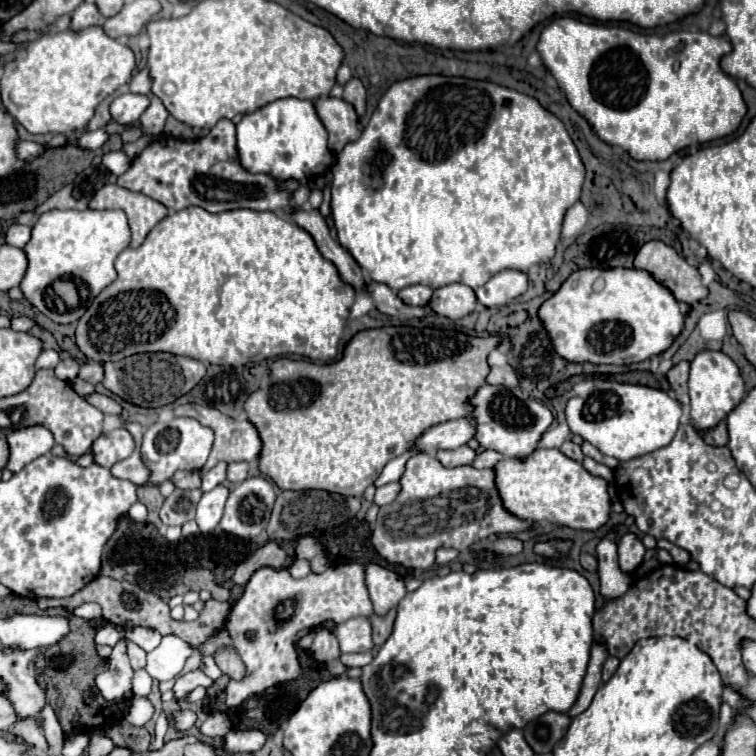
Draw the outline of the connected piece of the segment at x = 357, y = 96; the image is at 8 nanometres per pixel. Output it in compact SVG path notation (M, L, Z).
M352 78L344 84L344 96L342 98L354 106L354 110L360 118L366 114L366 90L358 78Z

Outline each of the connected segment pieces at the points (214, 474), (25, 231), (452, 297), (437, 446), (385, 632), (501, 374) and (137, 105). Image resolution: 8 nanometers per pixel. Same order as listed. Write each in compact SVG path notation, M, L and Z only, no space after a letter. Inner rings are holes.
M218 462L214 468L206 472L206 476L202 478L202 492L210 492L214 486L226 480L226 466L228 466L226 462Z
M12 224L6 232L6 242L10 246L16 246L16 248L24 248L30 240L30 234L32 234L32 228L30 226L22 226L22 224Z
M448 284L438 290L434 290L434 296L430 300L432 312L458 320L474 312L476 308L476 294L472 288L464 284Z
M466 416L466 418L458 418L458 420L450 420L450 422L432 426L416 440L416 448L422 452L458 448L458 446L468 444L474 438L474 434L476 434L474 418Z
M390 610L386 616L372 616L372 640L376 646L382 646L382 642L386 642L386 638L390 638L392 628L394 628L394 618L396 618L396 610Z
M502 366L502 368L492 368L490 376L488 376L490 384L500 384L500 386L518 386L518 376L514 374L514 370L510 366Z
M124 92L120 96L116 96L116 100L112 102L112 118L120 124L130 124L140 120L142 112L150 106L150 98L142 96L142 94L132 94L132 92Z

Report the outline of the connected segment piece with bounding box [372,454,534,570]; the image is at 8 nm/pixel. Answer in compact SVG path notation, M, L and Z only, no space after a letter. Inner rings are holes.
M418 454L418 456L410 458L410 462L406 464L406 472L400 480L402 490L400 490L398 498L392 504L382 506L378 520L372 524L372 544L374 544L376 552L390 564L402 564L406 568L426 570L434 564L438 548L456 548L456 550L464 552L474 542L484 540L490 534L512 536L512 534L530 530L534 526L532 522L516 518L514 514L510 514L504 508L494 478L496 478L494 470L478 470L474 466L446 468L438 462L438 458L434 454Z

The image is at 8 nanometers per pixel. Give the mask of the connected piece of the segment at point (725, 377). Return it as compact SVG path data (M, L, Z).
M702 350L690 364L688 388L690 388L688 392L690 422L698 434L716 428L718 422L726 420L730 410L734 410L734 406L738 406L738 402L742 402L742 398L748 394L744 378L740 376L740 370L732 362L732 358L728 358L724 352L712 352L712 350Z

